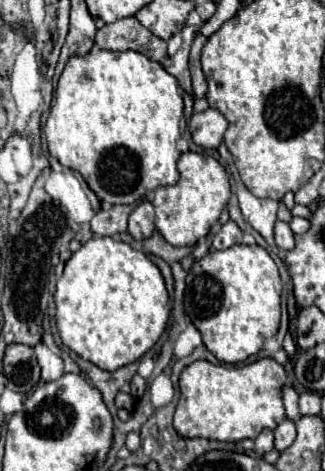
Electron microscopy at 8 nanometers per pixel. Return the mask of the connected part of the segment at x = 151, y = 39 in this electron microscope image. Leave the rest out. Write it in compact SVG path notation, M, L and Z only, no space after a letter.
M135 17L119 19L97 31L95 43L107 51L139 51L149 59L161 63L167 57L167 43L145 29Z

